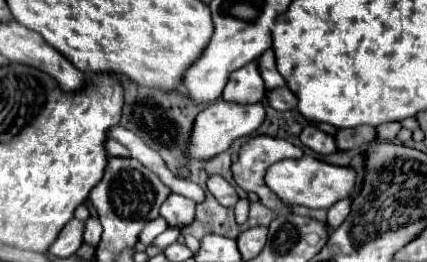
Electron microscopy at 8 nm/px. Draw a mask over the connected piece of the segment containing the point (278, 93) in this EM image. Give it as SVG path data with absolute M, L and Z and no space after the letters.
M289 88L267 92L267 102L269 102L269 106L273 106L275 110L281 110L281 112L297 108L297 96Z

